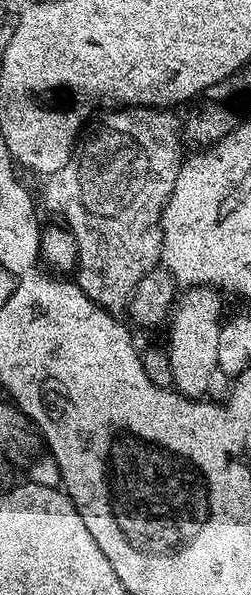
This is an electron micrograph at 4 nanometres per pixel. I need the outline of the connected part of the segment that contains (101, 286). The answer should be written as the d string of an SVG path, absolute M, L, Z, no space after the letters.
M125 108L129 115L109 109L97 132L80 144L66 167L48 176L45 187L46 205L61 215L60 222L77 242L75 282L106 309L125 307L140 279L158 266L161 211L170 197L167 191L153 191L153 171L157 171L153 155L161 155L157 139L165 139L157 127L169 123L165 109Z

